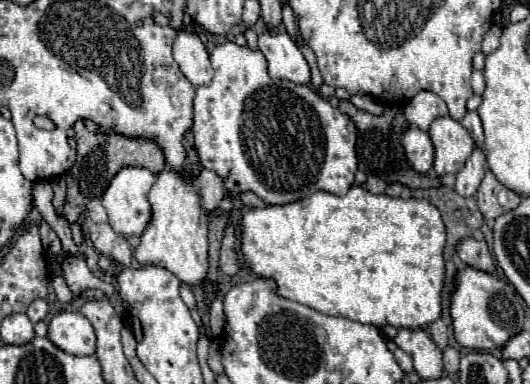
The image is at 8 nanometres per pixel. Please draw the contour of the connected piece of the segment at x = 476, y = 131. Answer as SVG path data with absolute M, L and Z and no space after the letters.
M468 112L468 114L464 116L464 120L462 120L462 126L464 126L466 130L470 130L472 138L476 140L476 144L482 144L482 142L484 142L482 124L480 124L480 118L478 118L478 114L476 114L476 112Z

